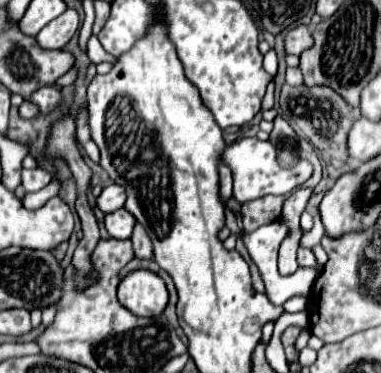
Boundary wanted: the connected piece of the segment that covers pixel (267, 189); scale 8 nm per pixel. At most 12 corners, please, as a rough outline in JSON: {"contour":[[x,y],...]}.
{"contour":[[243,137],[221,153],[241,205],[287,195],[313,165],[277,163],[271,141]]}

